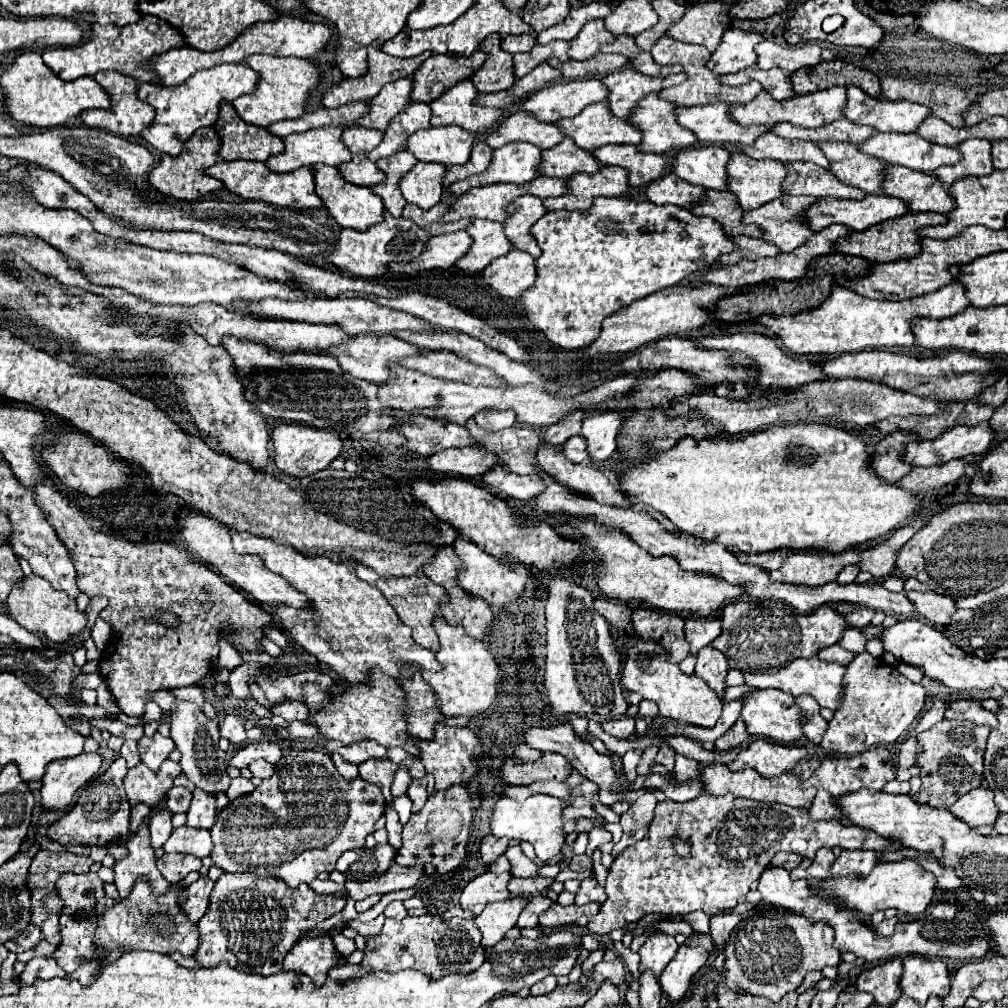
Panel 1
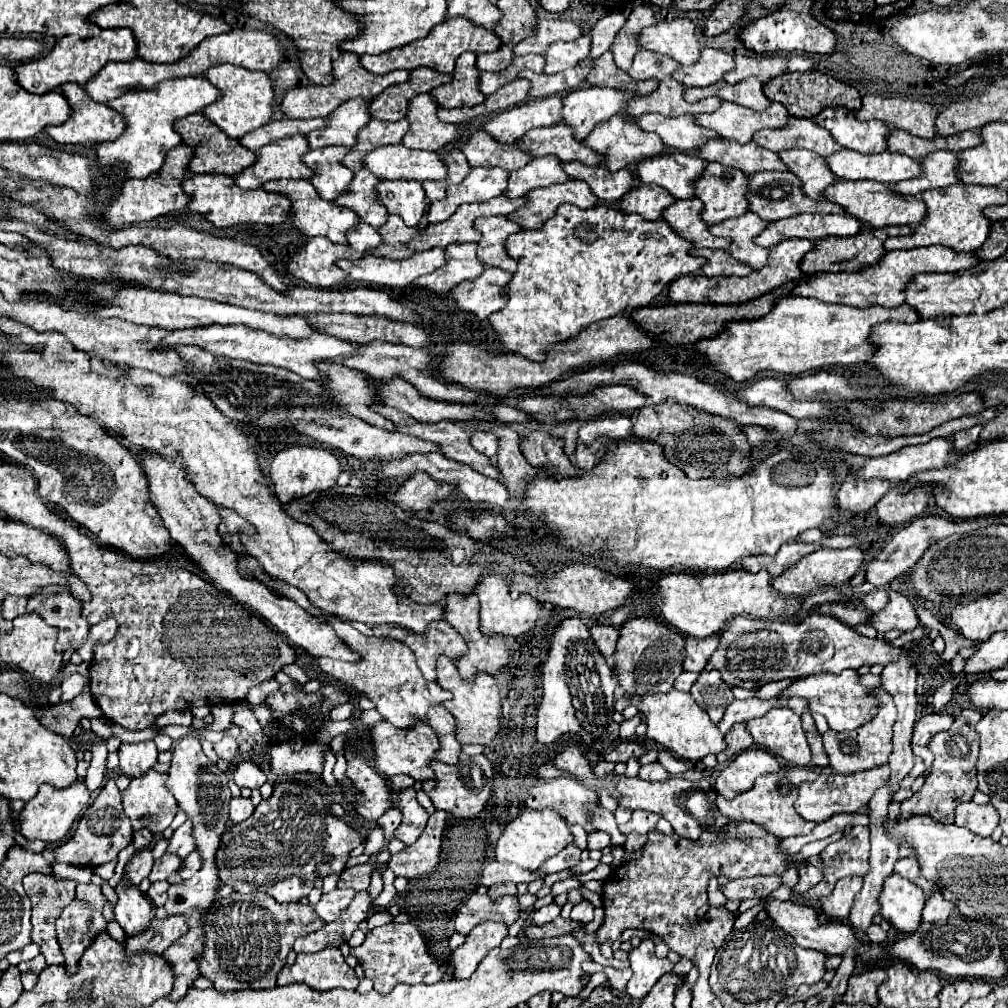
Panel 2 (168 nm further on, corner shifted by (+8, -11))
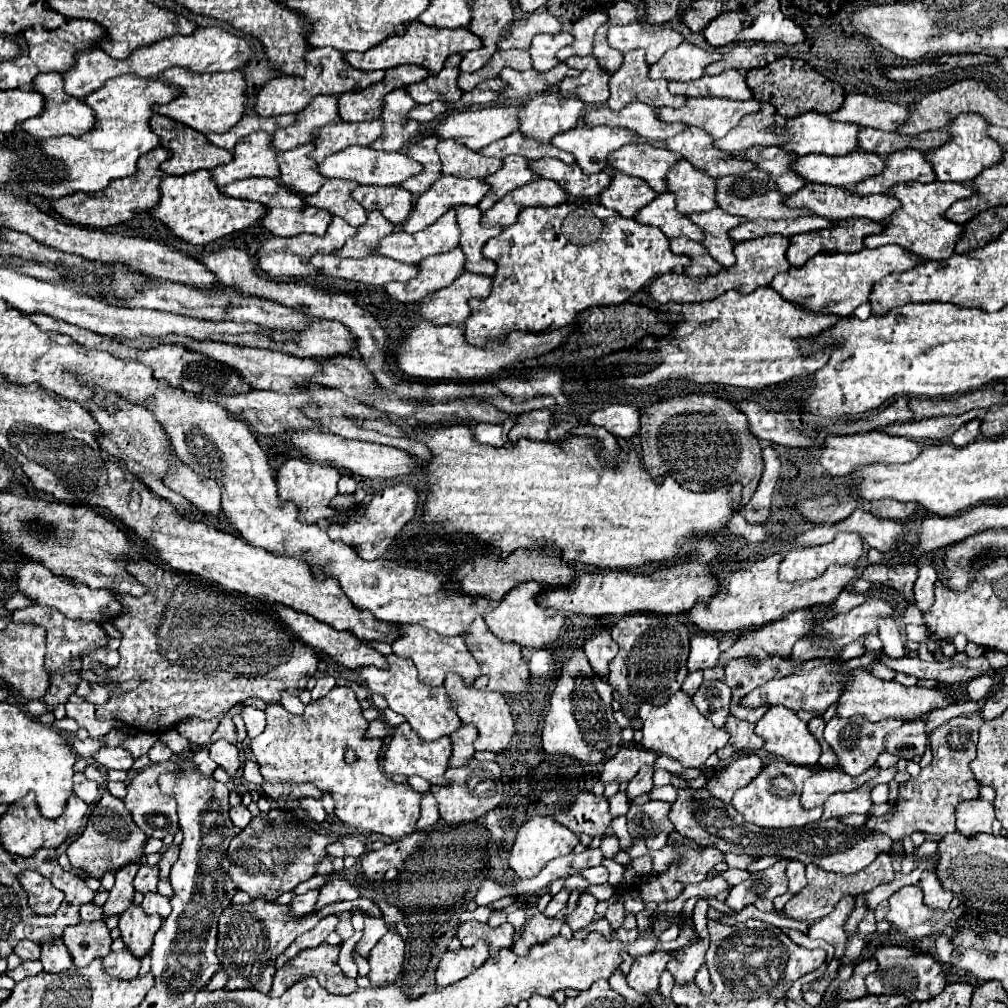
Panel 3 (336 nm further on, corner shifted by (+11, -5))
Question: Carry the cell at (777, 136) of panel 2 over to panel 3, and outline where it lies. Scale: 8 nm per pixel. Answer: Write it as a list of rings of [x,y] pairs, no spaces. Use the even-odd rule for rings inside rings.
[[[761,103],[761,111],[757,111],[755,115],[745,115],[745,119],[741,119],[741,123],[729,131],[723,139],[713,141],[713,147],[717,147],[719,151],[745,151],[753,145],[777,145],[781,143],[781,139],[777,139],[777,135],[773,135],[769,131],[769,125],[779,123],[777,121],[777,113],[773,109],[771,103]]]

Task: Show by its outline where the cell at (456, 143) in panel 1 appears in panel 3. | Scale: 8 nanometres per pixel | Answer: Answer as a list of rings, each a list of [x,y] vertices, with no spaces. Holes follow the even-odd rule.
[[[347,147],[345,151],[333,153],[325,157],[321,163],[317,163],[317,173],[321,173],[325,179],[343,179],[343,181],[355,181],[359,185],[399,185],[405,179],[417,175],[423,167],[415,161],[411,161],[405,153],[385,153],[375,151],[371,147]]]

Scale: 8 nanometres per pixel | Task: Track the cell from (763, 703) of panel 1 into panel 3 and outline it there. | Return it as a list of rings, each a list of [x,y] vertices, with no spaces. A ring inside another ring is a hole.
[[[771,707],[757,723],[755,733],[763,737],[765,749],[801,767],[815,767],[821,745],[809,733],[807,723],[787,707]]]

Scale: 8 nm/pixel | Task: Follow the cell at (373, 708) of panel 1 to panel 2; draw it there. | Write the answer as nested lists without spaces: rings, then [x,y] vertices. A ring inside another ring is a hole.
[[[378,721],[370,727],[368,743],[372,745],[372,761],[378,773],[382,773],[384,777],[392,777],[400,773],[418,777],[418,771],[422,767],[428,767],[430,761],[436,759],[436,751],[438,751],[436,733],[432,733],[432,729],[428,729],[428,725],[424,725],[422,721],[416,721],[412,729],[398,729],[388,721]]]

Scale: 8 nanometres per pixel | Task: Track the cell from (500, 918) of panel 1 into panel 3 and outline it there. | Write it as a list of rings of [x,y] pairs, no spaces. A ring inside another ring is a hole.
[[[475,943],[471,949],[459,949],[459,951],[447,951],[443,953],[437,971],[435,971],[435,983],[437,987],[449,987],[469,973],[473,973],[477,967],[481,967],[489,959],[487,943]]]

